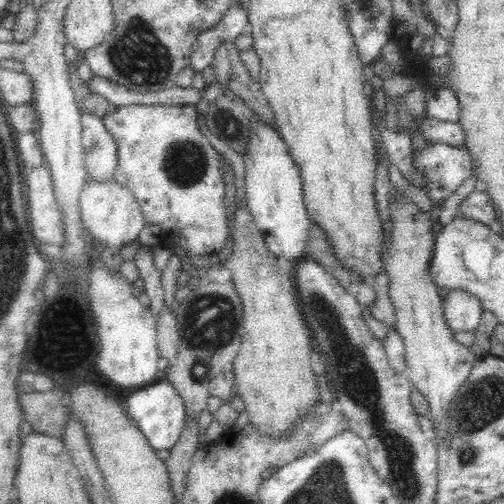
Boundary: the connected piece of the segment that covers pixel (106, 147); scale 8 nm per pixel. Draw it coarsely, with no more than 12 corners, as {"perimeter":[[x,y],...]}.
{"perimeter":[[81,113],[86,183],[114,179],[117,146],[101,117]]}

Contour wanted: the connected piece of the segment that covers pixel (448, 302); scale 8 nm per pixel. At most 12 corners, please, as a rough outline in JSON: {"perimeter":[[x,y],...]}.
{"perimeter":[[452,290],[442,302],[454,332],[475,331],[484,312],[478,297]]}

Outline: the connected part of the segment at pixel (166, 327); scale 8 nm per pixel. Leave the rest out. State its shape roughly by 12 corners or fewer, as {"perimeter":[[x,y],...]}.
{"perimeter":[[164,306],[157,318],[161,357],[174,364],[180,341],[178,315]]}

